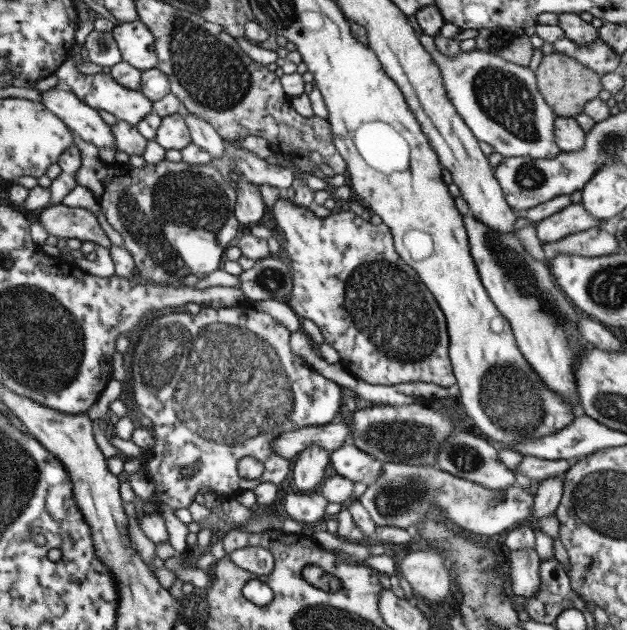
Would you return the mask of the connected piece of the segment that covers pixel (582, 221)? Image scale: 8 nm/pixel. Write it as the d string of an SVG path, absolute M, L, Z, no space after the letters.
M571 203L559 212L548 216L536 226L538 239L541 242L555 242L567 235L597 228L602 222L591 216L583 203Z

